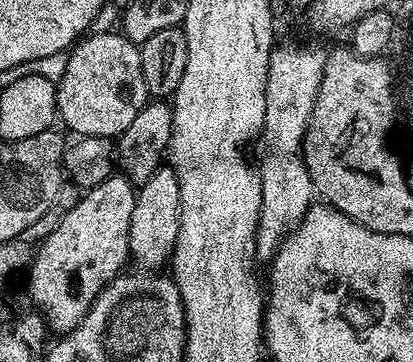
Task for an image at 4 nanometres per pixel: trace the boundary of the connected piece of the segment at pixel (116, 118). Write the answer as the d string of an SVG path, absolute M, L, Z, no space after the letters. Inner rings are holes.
M121 31L96 32L81 37L65 57L66 69L62 81L56 84L58 116L75 132L75 137L117 138L132 126L132 118L148 103L144 70L140 70L140 48Z

